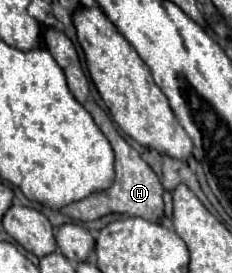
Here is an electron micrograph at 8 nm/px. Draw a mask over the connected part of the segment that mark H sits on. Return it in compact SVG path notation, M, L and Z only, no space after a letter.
M87 100L85 104L85 110L93 116L95 124L99 126L99 130L107 136L107 140L111 142L113 146L113 152L115 152L115 184L109 188L109 190L103 190L103 192L95 192L91 194L89 198L83 198L79 202L73 202L69 206L65 206L61 212L65 216L69 216L71 220L75 222L89 222L89 220L97 220L101 216L107 216L107 214L125 214L125 216L141 216L149 222L161 222L165 212L163 212L163 186L161 186L161 180L159 176L143 162L143 158L139 156L137 150L133 150L123 136L119 136L115 124L111 122L111 118L91 100Z

